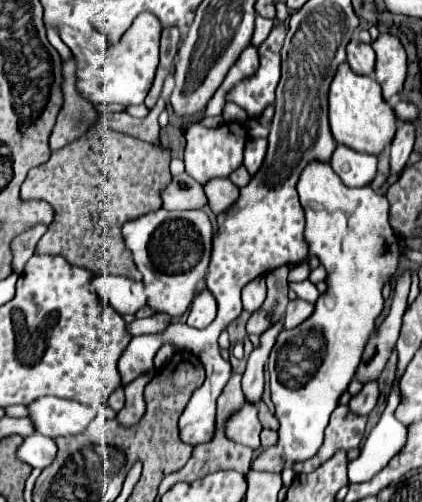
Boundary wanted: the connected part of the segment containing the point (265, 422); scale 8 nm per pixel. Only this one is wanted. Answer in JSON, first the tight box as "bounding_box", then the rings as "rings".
{"bounding_box":[258,401,278,429],"rings":[[[260,401],[258,403],[258,417],[260,417],[260,423],[262,423],[262,427],[268,427],[268,429],[276,429],[278,427],[278,423],[276,423],[276,417],[268,411],[268,407],[266,407],[266,403],[264,401]]]}

